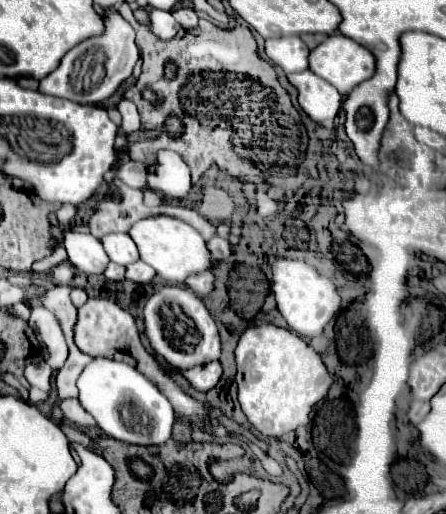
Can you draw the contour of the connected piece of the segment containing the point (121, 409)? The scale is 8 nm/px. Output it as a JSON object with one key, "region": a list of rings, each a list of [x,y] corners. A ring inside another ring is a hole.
{"region":[[[96,357],[78,379],[80,403],[112,439],[134,445],[160,445],[172,435],[174,411],[168,399],[132,365]]]}

